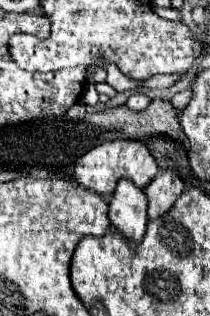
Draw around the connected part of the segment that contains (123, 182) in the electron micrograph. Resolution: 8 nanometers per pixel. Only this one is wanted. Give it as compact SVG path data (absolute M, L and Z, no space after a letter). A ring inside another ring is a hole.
M119 179L113 199L109 203L109 219L127 239L141 243L147 227L147 195L129 179Z

